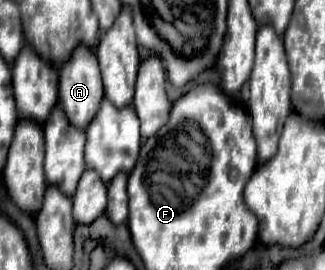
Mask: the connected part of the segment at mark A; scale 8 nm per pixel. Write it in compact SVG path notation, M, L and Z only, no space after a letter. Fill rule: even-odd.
M77 47L73 51L71 61L67 61L59 69L59 105L65 111L65 115L73 127L87 129L87 125L97 115L101 101L103 101L103 83L101 83L101 75L99 75L97 57L91 49Z

